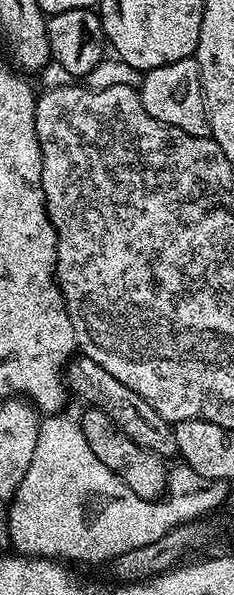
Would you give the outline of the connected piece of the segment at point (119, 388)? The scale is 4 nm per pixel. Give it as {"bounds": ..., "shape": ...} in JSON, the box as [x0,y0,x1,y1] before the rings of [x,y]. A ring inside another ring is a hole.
{"bounds":[65,355,177,459],"shape":[[[76,355],[68,363],[65,380],[69,390],[85,401],[85,406],[101,409],[123,433],[130,435],[130,439],[138,443],[138,447],[146,447],[146,451],[154,451],[165,459],[177,456],[173,422],[162,419],[162,415],[158,415],[158,411],[154,411],[154,407],[150,407],[150,403],[146,403],[146,399],[142,399],[138,391],[130,391],[130,387],[126,387],[126,383],[121,383],[119,379],[114,379],[114,375],[106,371],[106,367],[94,363],[94,359]]]}

